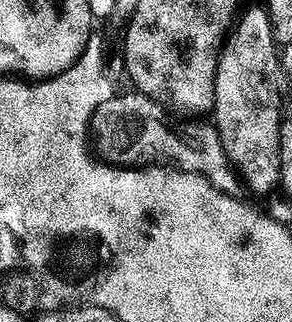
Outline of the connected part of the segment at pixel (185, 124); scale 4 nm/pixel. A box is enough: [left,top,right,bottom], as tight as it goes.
[92,91,244,196]

